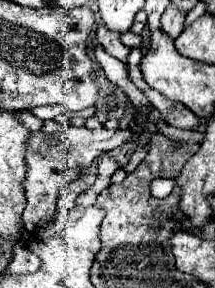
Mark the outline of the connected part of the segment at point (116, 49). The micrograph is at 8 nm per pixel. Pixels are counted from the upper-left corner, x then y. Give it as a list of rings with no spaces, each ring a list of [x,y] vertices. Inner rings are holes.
[[[99,24],[99,26],[97,26],[97,40],[99,40],[99,44],[103,46],[103,50],[105,50],[107,54],[111,54],[113,58],[117,58],[117,60],[127,60],[127,58],[129,58],[131,48],[127,48],[127,46],[121,42],[119,34],[113,34],[111,30],[107,30],[105,24]]]

